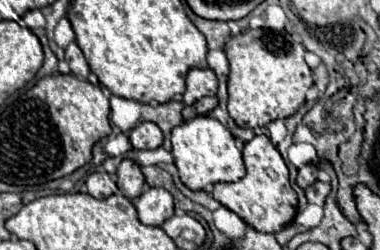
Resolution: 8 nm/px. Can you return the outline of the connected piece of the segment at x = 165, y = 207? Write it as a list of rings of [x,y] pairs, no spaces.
[[[146,188],[134,204],[140,222],[148,226],[162,226],[170,216],[174,216],[172,194],[164,188]]]

